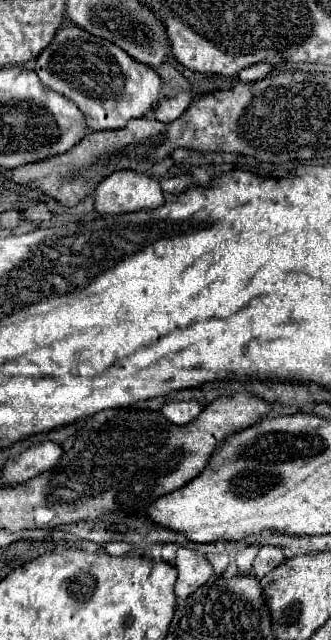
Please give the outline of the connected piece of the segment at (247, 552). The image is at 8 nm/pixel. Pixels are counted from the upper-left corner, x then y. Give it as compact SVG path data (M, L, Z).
M251 545L251 547L245 547L245 549L241 549L241 551L235 555L237 573L241 573L241 571L249 573L249 571L251 571L251 563L253 563L253 559L255 559L257 551L259 551L259 547L253 547L253 545Z

